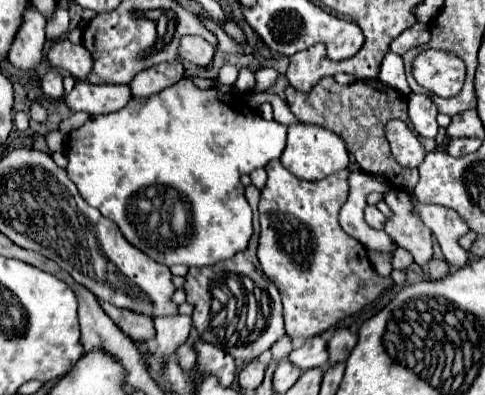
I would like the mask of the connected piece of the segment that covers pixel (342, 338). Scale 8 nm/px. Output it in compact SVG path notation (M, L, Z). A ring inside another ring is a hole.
M336 329L336 333L332 335L332 339L328 341L328 363L324 365L324 371L328 371L330 367L338 365L338 363L344 363L350 355L350 351L354 349L358 337L354 333L350 333L348 329Z

